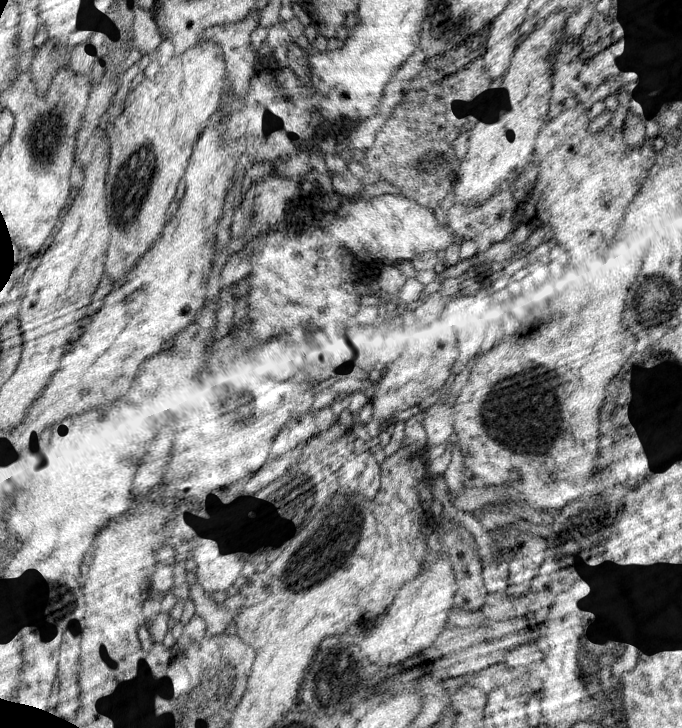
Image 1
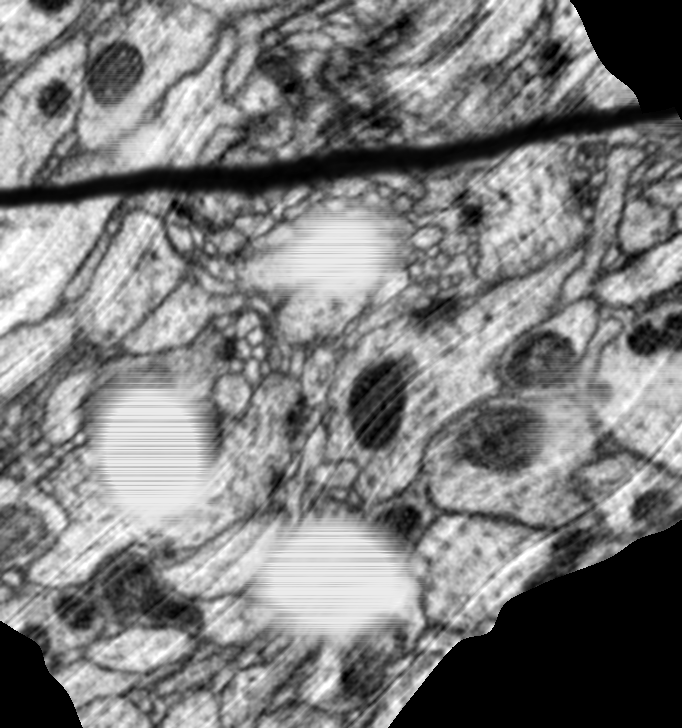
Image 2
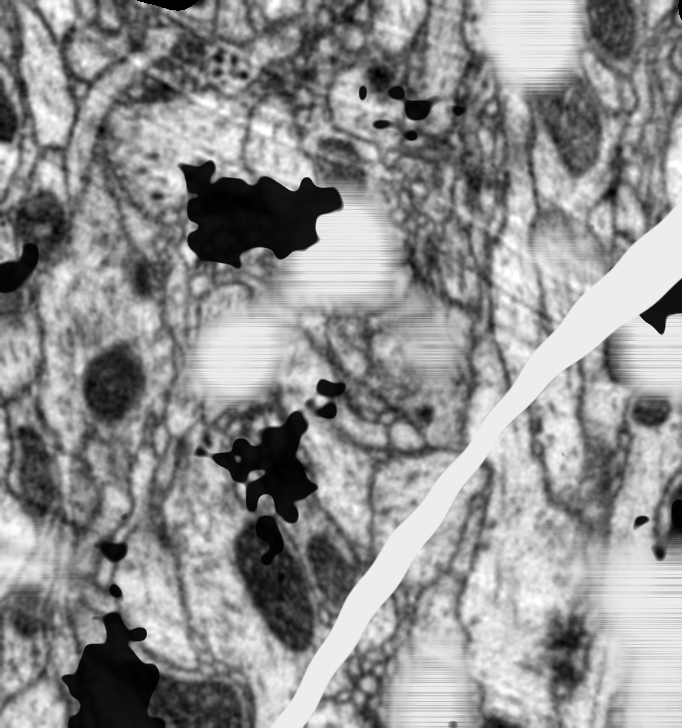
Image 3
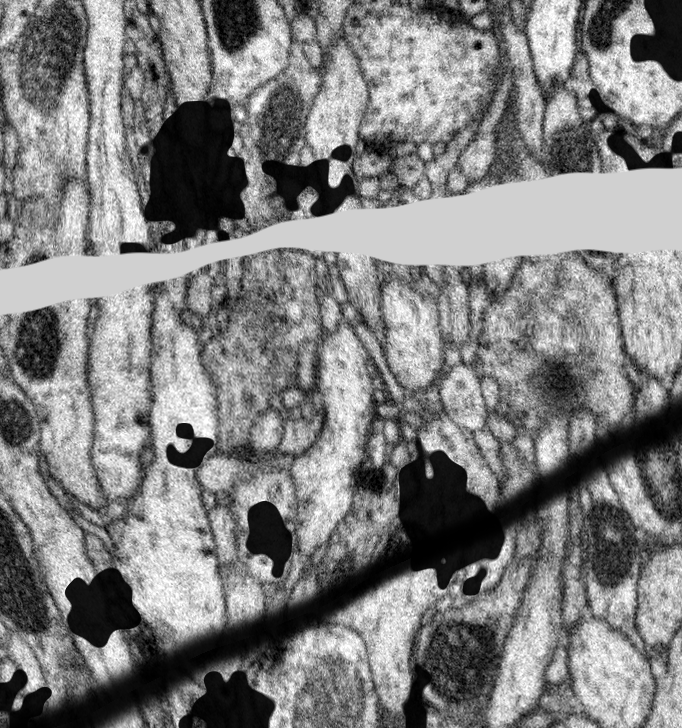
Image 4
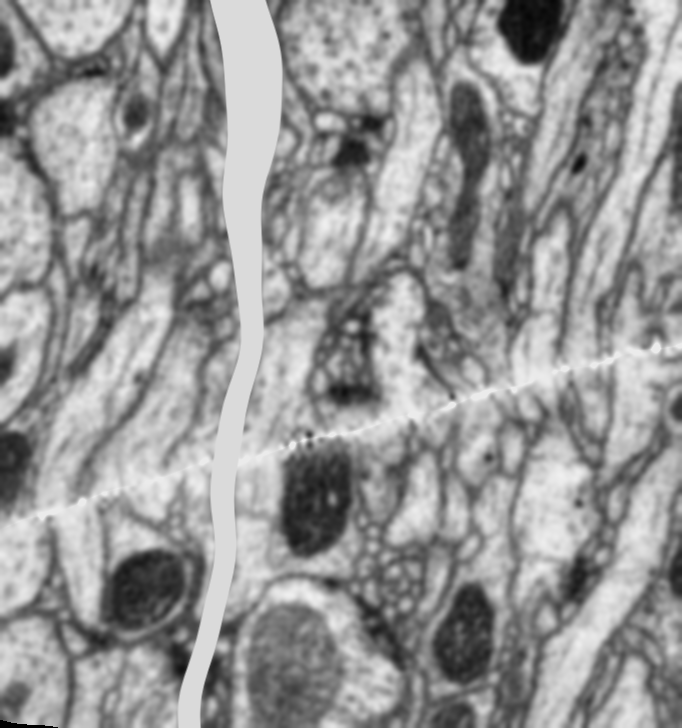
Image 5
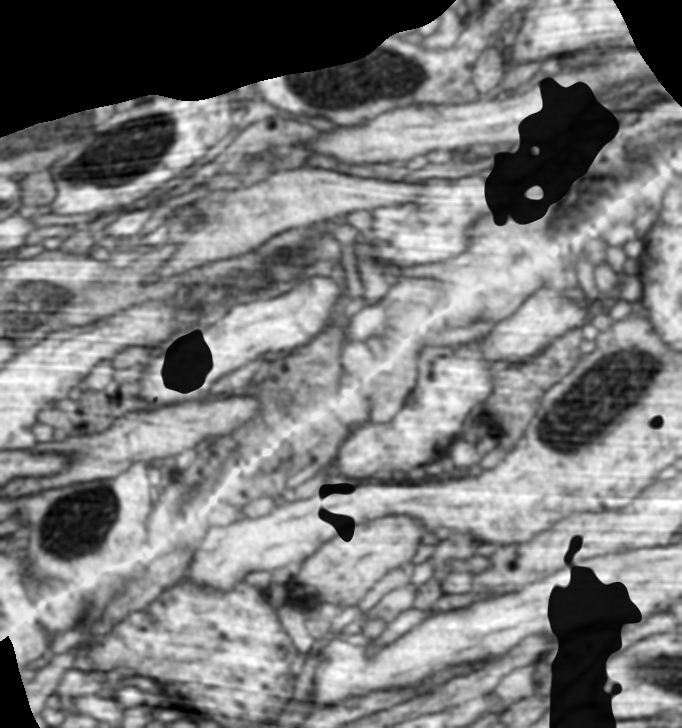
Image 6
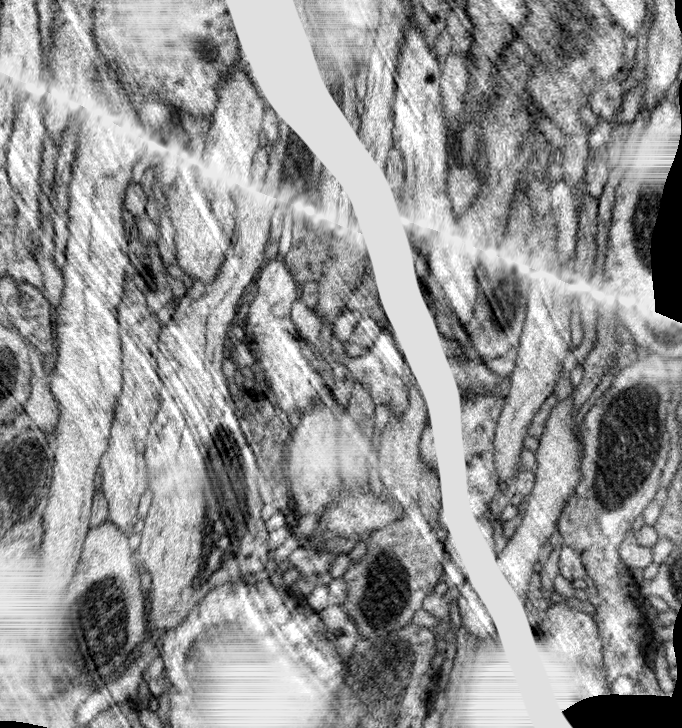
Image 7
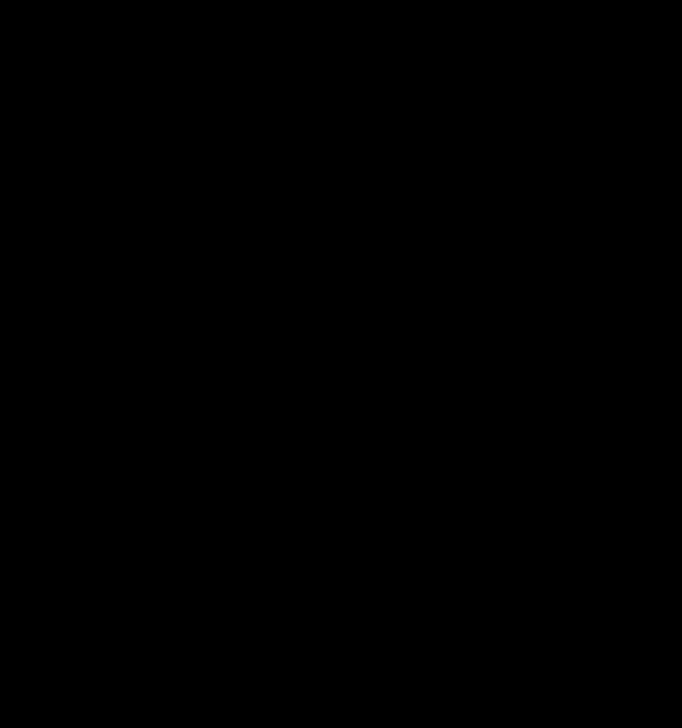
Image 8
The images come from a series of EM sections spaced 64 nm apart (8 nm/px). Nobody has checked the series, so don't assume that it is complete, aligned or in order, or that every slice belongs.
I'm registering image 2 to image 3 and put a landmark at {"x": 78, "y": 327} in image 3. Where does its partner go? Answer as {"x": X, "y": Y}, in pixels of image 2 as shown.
{"x": 429, "y": 396}

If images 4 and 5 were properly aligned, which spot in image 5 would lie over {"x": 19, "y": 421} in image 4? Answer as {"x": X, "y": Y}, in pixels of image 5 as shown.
{"x": 680, "y": 403}

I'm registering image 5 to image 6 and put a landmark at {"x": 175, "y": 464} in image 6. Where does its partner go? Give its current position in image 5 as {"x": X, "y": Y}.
{"x": 510, "y": 157}

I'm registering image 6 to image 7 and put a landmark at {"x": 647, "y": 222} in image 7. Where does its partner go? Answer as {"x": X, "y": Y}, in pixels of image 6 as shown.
{"x": 140, "y": 162}

